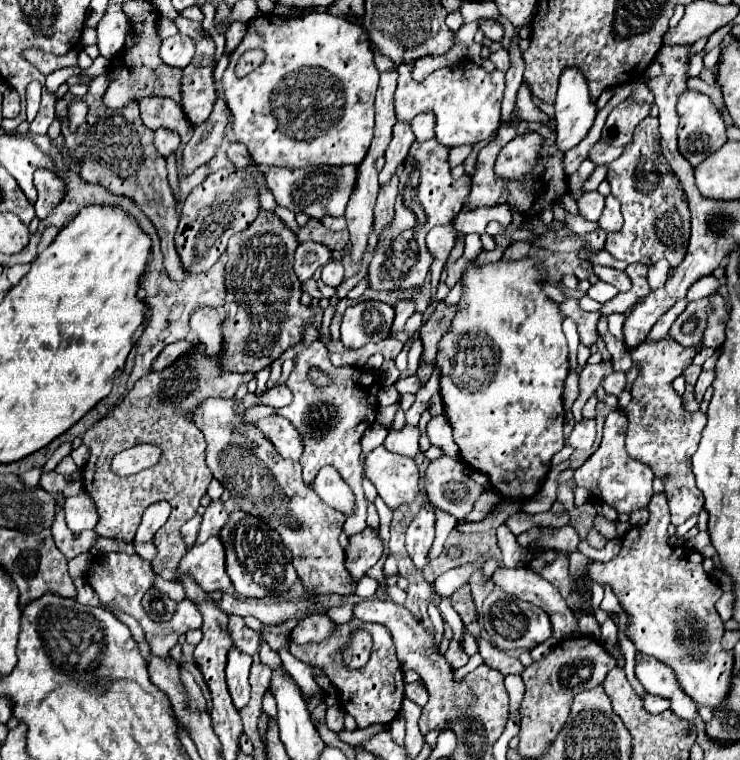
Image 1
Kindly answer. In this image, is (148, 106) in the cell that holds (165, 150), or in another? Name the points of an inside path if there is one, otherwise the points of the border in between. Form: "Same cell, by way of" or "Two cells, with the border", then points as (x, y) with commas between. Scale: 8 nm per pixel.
Two cells, with the border (153, 131), (156, 131), (157, 129), (164, 127), (168, 128), (168, 130), (177, 132), (181, 137)

